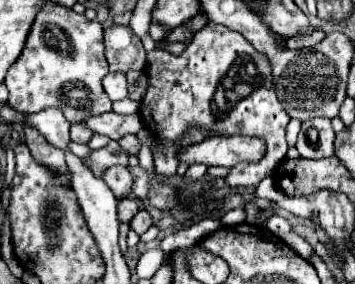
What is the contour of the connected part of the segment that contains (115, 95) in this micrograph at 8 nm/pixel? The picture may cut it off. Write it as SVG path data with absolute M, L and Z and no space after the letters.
M108 74L104 80L104 90L108 94L108 98L114 102L114 100L124 100L128 98L128 82L126 82L126 74Z

